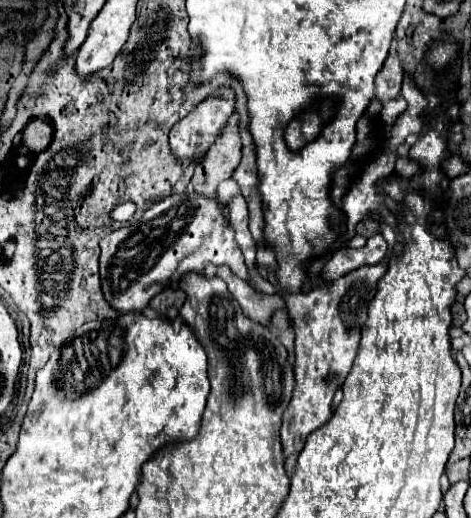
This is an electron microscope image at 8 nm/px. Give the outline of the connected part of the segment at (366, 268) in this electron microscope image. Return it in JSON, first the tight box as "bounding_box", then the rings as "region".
{"bounding_box":[281,257,387,457],"region":[[[387,257],[375,265],[363,265],[335,281],[327,281],[327,285],[319,285],[309,293],[287,293],[285,303],[287,303],[287,311],[295,331],[295,381],[297,381],[293,399],[281,419],[281,441],[287,457],[291,453],[299,453],[307,437],[331,419],[333,395],[339,387],[339,379],[345,379],[353,367],[353,361],[359,349],[361,329],[367,321],[367,305],[371,303],[371,297],[375,297],[375,285],[379,283],[379,277],[383,277],[385,271],[387,271]]]}

